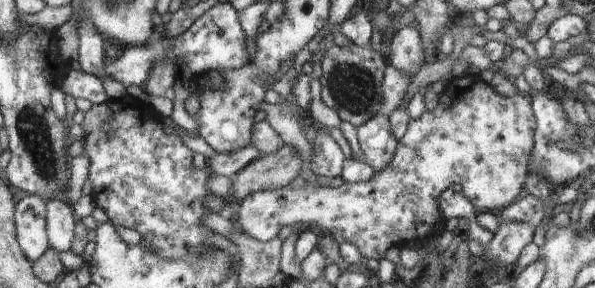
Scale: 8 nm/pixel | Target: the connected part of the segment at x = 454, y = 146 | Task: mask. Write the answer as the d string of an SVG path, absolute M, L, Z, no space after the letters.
M468 73L456 79L451 78L444 92L439 95L438 106L436 106L434 110L424 111L424 114L419 116L417 119L410 119L406 134L404 134L402 140L397 142L397 147L392 160L387 164L386 168L383 168L380 172L374 173L374 176L368 182L349 183L348 181L345 181L339 187L319 187L305 184L301 188L293 188L292 185L286 185L275 189L260 189L259 191L246 195L243 198L240 212L238 214L238 224L240 224L241 229L244 230L246 234L255 239L258 239L259 241L269 241L278 237L278 232L279 230L282 230L282 226L298 226L299 224L309 222L313 225L313 228L316 228L319 232L330 232L332 238L335 239L338 244L340 244L341 241L348 241L358 249L358 252L360 252L364 258L374 258L374 260L380 261L384 258L386 251L391 246L403 248L408 246L410 243L420 244L421 247L423 246L423 242L437 231L435 224L438 221L445 221L444 218L441 217L438 200L440 194L442 194L442 192L447 188L452 188L453 184L460 184L460 186L462 186L462 194L470 200L476 210L503 210L510 204L516 202L518 194L520 194L520 191L525 186L525 176L529 170L529 158L535 145L536 127L537 124L529 97L521 96L516 93L514 96L504 98L483 79Z

